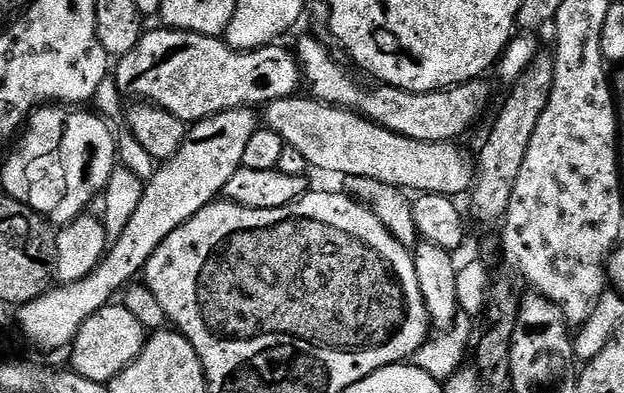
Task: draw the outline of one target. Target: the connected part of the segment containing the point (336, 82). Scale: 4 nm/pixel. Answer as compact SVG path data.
M313 34L302 36L294 54L300 66L301 76L310 85L311 96L321 103L355 111L363 118L373 120L378 126L386 127L406 139L448 143L457 140L482 115L490 99L490 87L486 81L471 81L461 87L445 91L413 92L398 87L374 85L368 89L358 85L331 57L330 49L319 42Z

